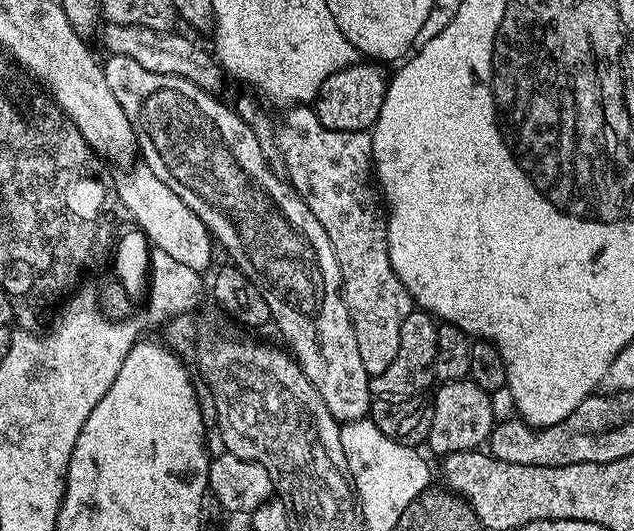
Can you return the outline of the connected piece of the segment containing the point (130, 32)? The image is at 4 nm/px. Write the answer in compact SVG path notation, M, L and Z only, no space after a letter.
M110 22L102 25L99 30L101 42L109 54L127 56L135 60L135 64L143 64L147 72L159 72L179 76L199 88L213 92L220 84L223 71L214 55L208 49L196 46L189 38L177 34L173 30L156 30L139 24L115 24Z

